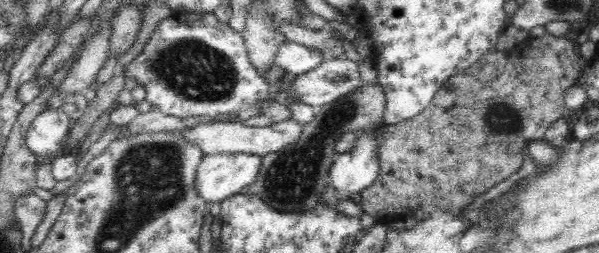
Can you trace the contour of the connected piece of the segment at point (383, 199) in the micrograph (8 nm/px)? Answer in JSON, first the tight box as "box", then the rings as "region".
{"box":[360,32,583,222],"region":[[[548,32],[543,37],[524,40],[508,51],[494,52],[491,49],[479,62],[472,64],[462,73],[449,78],[439,89],[439,92],[435,94],[431,104],[421,114],[399,124],[385,127],[380,134],[372,133],[371,135],[375,137],[375,151],[377,151],[377,161],[379,161],[379,176],[369,188],[366,188],[365,192],[360,194],[364,212],[369,216],[376,217],[378,221],[383,221],[383,216],[389,216],[389,214],[393,216],[393,214],[407,214],[407,212],[409,212],[409,216],[413,214],[413,222],[424,221],[430,212],[437,207],[449,207],[453,211],[471,204],[477,196],[486,193],[497,182],[501,182],[507,176],[511,176],[513,172],[517,172],[519,166],[523,164],[523,156],[519,150],[531,140],[544,138],[545,131],[553,122],[569,115],[564,103],[564,94],[568,88],[578,84],[580,74],[583,71],[580,56],[576,54],[575,50],[574,44],[566,37],[557,38]]]}

